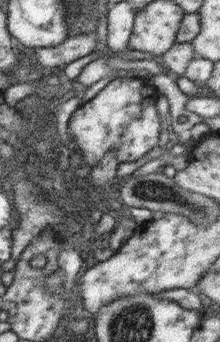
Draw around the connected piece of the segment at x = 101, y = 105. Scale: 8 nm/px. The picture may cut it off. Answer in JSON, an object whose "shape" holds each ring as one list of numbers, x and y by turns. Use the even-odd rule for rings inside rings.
{"shape":[[117,77,111,80,93,99,81,105,74,111,68,121,68,134,75,138,82,155,80,161,95,167,107,152,113,152,119,163,134,162,143,157,154,146,158,145,161,124,159,114,155,108,158,92,147,79]]}

